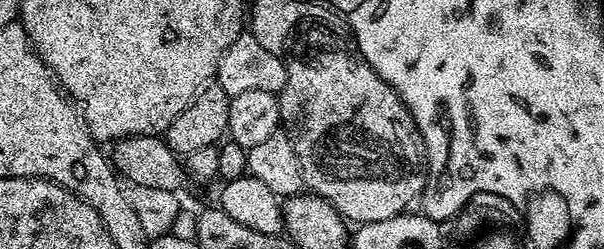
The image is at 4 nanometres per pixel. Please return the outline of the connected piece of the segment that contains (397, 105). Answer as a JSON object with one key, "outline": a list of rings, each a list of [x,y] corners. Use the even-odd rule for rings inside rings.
{"outline":[[[309,31],[299,39],[292,44],[291,54],[285,59],[287,81],[279,98],[281,122],[291,137],[291,145],[295,145],[304,186],[325,199],[342,219],[353,225],[387,221],[412,208],[409,206],[420,200],[427,182],[425,139],[417,128],[418,120],[411,117],[395,89],[352,46],[344,47],[329,31]]]}

